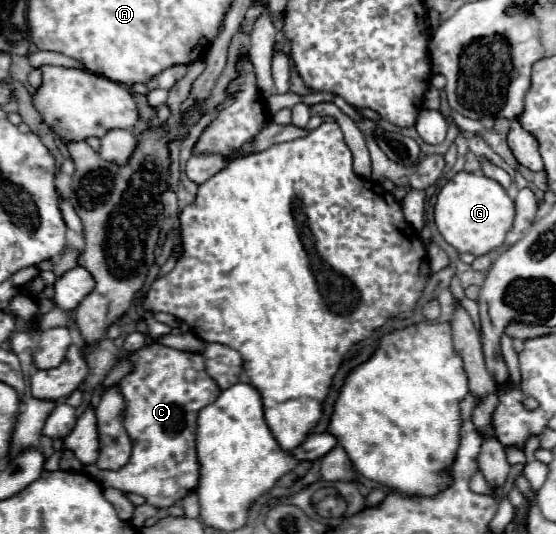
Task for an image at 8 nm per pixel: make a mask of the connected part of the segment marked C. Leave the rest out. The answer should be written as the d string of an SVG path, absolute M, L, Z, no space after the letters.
M158 343L144 345L142 349L128 355L132 371L116 383L116 389L124 397L124 429L132 441L132 457L120 473L90 475L102 487L114 487L124 493L136 493L154 507L170 507L174 501L184 499L198 485L198 457L196 457L196 421L198 413L218 397L220 389L214 379L206 373L206 361L200 353L178 351Z

